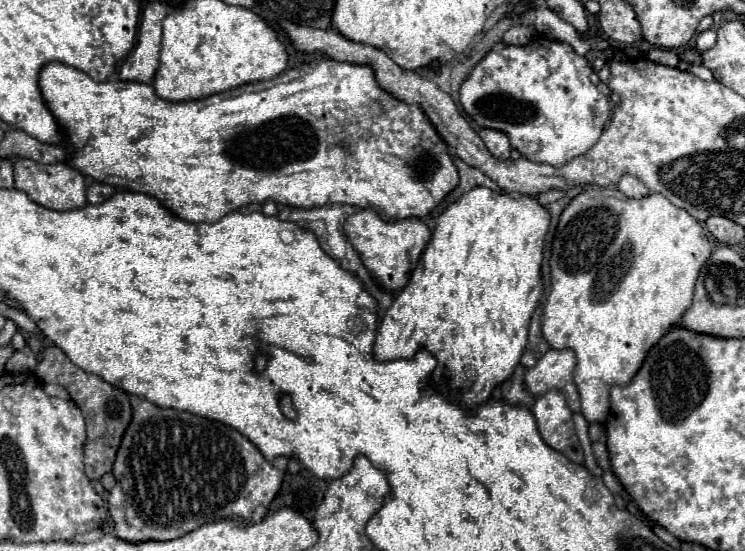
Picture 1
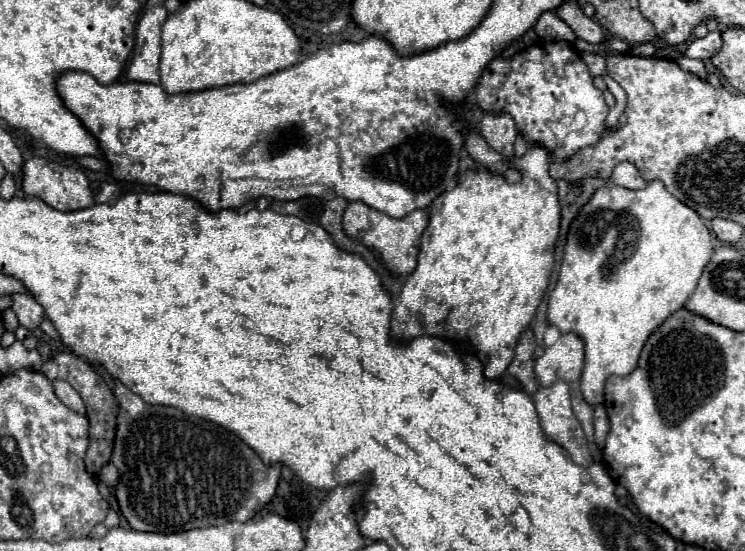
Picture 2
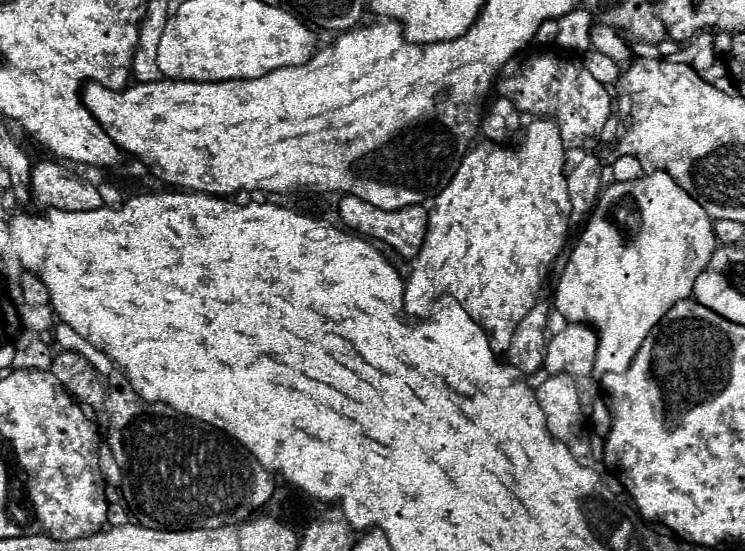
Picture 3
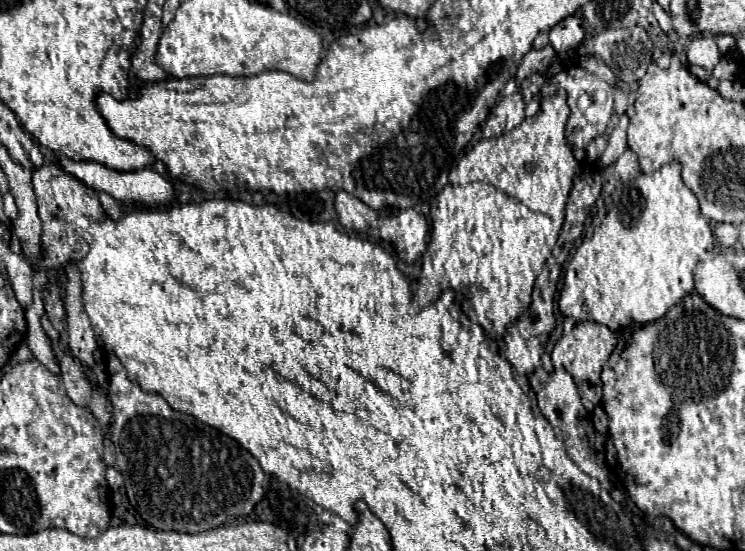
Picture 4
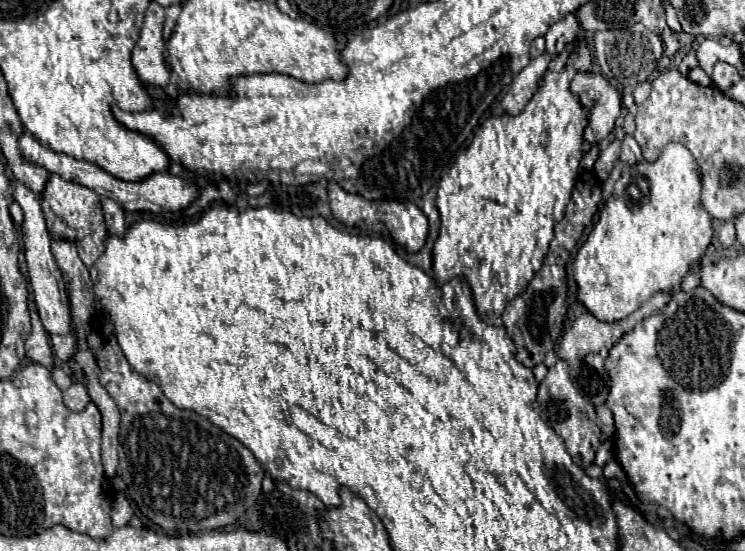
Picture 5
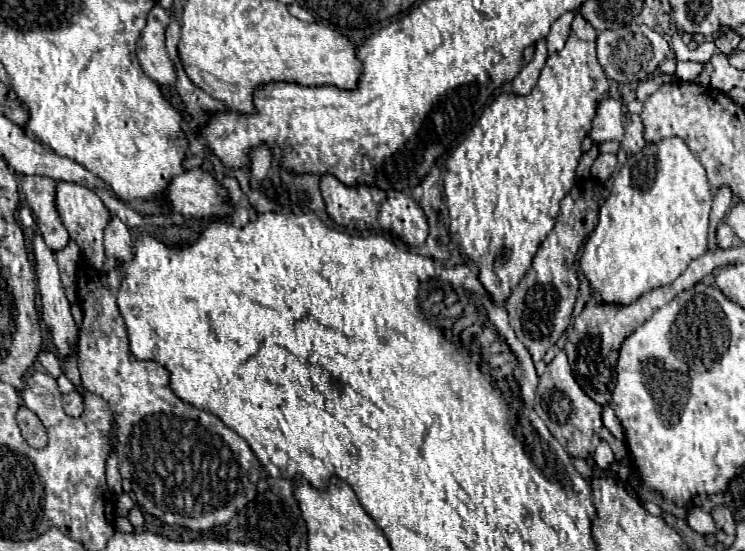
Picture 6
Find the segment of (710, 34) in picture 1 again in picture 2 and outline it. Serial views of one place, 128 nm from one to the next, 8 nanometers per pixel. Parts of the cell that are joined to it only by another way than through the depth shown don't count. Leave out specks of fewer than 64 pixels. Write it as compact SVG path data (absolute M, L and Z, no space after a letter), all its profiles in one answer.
M710 32L708 36L694 40L694 42L686 48L684 56L708 60L708 58L712 58L712 56L720 50L720 46L722 46L722 36L720 36L720 32Z

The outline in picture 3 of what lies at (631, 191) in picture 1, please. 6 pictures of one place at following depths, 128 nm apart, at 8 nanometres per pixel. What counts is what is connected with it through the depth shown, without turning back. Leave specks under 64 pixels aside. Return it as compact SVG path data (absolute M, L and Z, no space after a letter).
M620 156L614 162L614 176L616 180L636 180L636 178L642 178L644 172L632 156Z

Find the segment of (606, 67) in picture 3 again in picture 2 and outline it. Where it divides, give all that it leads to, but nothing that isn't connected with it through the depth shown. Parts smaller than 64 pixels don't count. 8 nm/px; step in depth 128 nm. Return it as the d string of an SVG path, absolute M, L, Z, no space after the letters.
M584 52L582 60L586 62L586 66L588 66L588 70L590 70L592 76L604 76L606 74L606 60L604 60L604 56Z

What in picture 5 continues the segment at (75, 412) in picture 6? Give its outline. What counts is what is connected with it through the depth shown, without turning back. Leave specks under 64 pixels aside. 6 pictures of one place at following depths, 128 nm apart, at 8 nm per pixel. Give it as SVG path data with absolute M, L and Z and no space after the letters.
M80 382L72 384L72 386L64 392L64 404L66 404L72 412L82 412L88 402L90 402L88 390L86 390L86 386L80 384Z

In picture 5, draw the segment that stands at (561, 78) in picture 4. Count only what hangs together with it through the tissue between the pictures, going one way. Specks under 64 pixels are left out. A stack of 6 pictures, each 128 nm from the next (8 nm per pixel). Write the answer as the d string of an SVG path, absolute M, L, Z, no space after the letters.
M578 72L570 88L580 96L582 106L590 108L590 124L584 130L584 140L598 144L600 140L608 138L622 110L622 100L616 88L612 88L608 80L596 72Z

